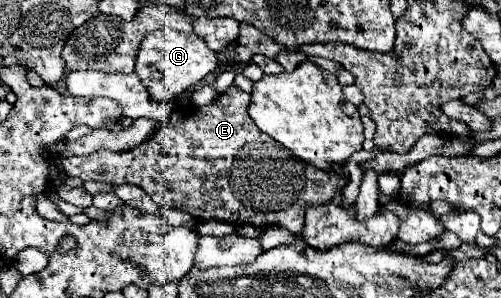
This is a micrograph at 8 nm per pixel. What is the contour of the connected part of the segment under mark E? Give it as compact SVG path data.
M230 86L226 92L208 106L176 106L168 120L158 126L158 130L140 146L128 152L96 150L88 156L70 156L62 158L62 166L68 176L78 176L82 180L110 182L114 186L134 184L140 186L160 208L174 208L188 212L196 220L220 220L234 226L250 224L258 230L268 226L280 226L290 232L304 230L304 212L312 206L328 204L336 192L348 184L338 172L322 172L312 164L294 156L288 148L274 142L252 124L248 116L248 104L252 102L250 94L238 86Z

